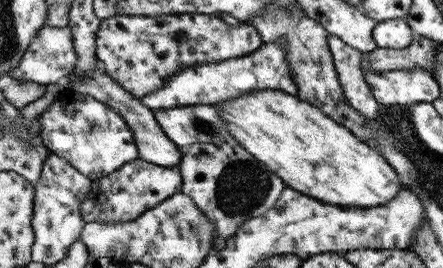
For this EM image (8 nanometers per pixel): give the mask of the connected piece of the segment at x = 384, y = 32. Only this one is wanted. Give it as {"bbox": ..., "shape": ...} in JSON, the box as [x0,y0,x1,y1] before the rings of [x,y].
{"bbox":[373,18,415,49],"shape":[[[406,18],[388,19],[373,29],[373,40],[383,49],[407,49],[415,36]]]}

